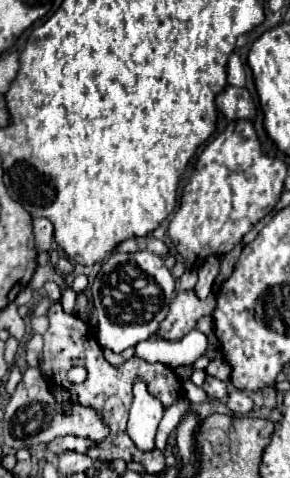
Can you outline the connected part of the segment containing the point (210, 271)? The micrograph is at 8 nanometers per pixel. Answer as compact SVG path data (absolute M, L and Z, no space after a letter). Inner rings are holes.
M208 257L208 261L198 269L198 283L196 283L196 289L194 289L198 299L208 297L208 293L212 289L212 283L214 283L214 279L218 275L218 267L220 267L220 261L216 261L216 259L210 261L210 257Z

